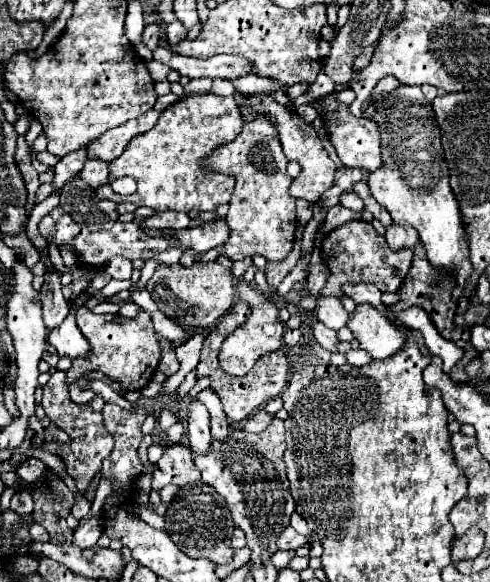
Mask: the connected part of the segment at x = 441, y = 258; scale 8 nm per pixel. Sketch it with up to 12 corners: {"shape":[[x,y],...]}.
{"shape":[[400,84],[374,102],[384,156],[368,174],[432,266],[472,274],[432,104]]}

